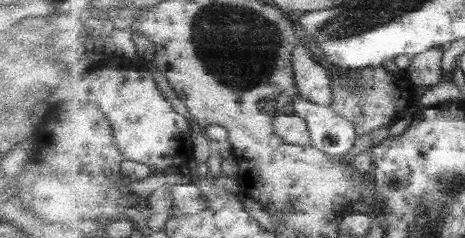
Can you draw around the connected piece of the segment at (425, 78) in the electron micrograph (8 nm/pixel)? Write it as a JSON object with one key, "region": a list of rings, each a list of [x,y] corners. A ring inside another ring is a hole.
{"region":[[[434,48],[422,55],[413,57],[412,64],[406,74],[420,87],[440,84],[444,80],[444,48]]]}

